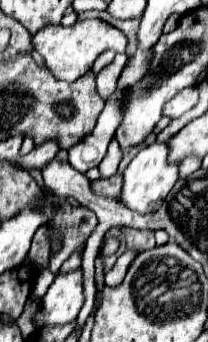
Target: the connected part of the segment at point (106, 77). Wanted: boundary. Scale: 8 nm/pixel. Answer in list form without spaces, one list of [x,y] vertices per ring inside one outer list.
[[[116,54],[114,62],[104,66],[104,70],[96,74],[96,90],[102,96],[102,100],[114,94],[114,86],[118,86],[118,74],[122,74],[122,66],[126,66],[126,60],[126,54]]]

